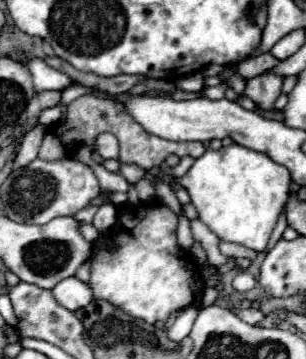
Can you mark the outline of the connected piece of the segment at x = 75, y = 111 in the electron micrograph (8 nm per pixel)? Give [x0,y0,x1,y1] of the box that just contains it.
[39,96,205,170]

